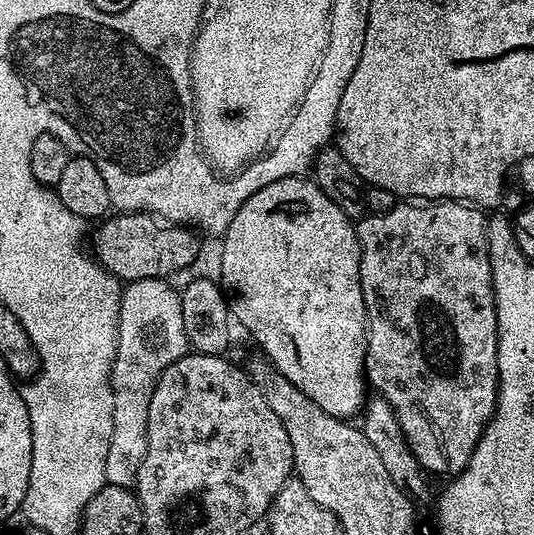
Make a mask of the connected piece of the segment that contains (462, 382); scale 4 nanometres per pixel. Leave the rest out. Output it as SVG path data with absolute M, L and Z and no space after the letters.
M434 200L429 204L395 204L383 214L367 213L357 223L360 248L360 288L364 292L366 309L366 380L379 395L388 400L396 412L410 451L423 471L453 476L465 468L480 436L486 430L498 403L498 325L492 284L490 249L486 243L488 218L479 207L457 200Z

